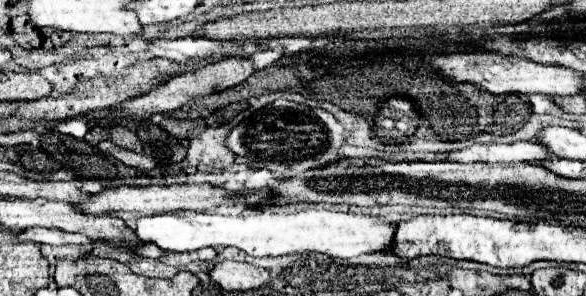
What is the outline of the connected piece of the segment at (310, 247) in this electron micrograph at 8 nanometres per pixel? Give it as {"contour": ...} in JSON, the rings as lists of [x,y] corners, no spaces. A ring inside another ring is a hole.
{"contour":[[[266,206],[258,208],[260,214],[250,216],[222,216],[208,212],[172,212],[160,216],[144,216],[134,224],[134,232],[142,242],[154,242],[164,250],[174,252],[194,252],[206,246],[234,246],[250,256],[284,256],[284,254],[300,254],[300,252],[322,252],[332,258],[352,258],[360,254],[376,254],[390,252],[394,244],[394,228],[398,222],[382,220],[368,214],[352,214],[352,212],[328,212],[328,210],[302,210],[302,212],[272,212]]]}

